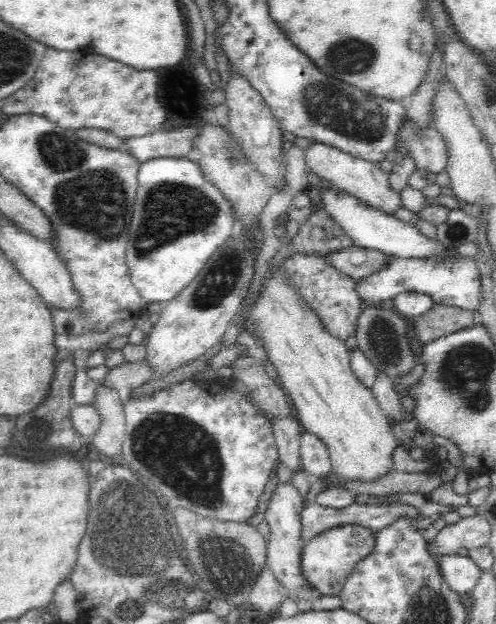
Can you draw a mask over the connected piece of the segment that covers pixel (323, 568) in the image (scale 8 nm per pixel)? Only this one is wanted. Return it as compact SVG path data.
M344 524L323 531L303 546L304 575L312 585L316 585L322 591L323 596L336 596L344 588L356 564L374 552L376 538L376 531L358 524Z

